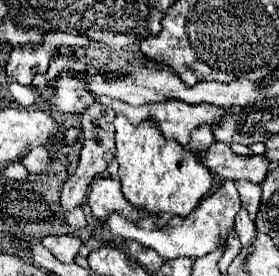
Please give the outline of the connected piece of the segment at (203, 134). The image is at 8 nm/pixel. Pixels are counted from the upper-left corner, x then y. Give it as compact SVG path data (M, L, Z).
M200 126L200 130L194 130L192 132L192 140L190 140L190 150L192 152L204 152L204 150L208 150L208 146L214 142L214 136L212 136L212 130L210 130L210 126L208 128L204 128L204 126Z

